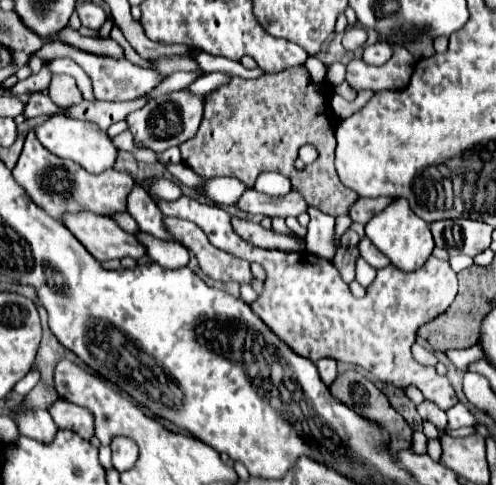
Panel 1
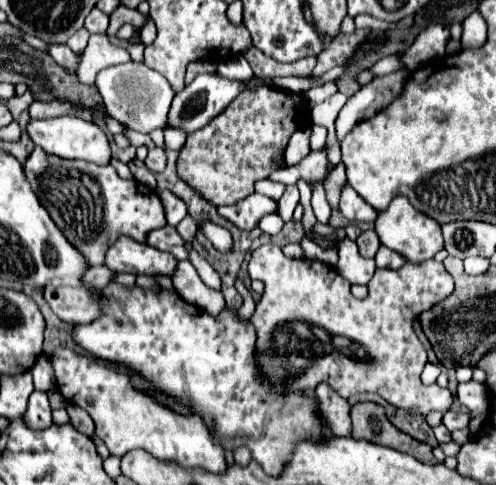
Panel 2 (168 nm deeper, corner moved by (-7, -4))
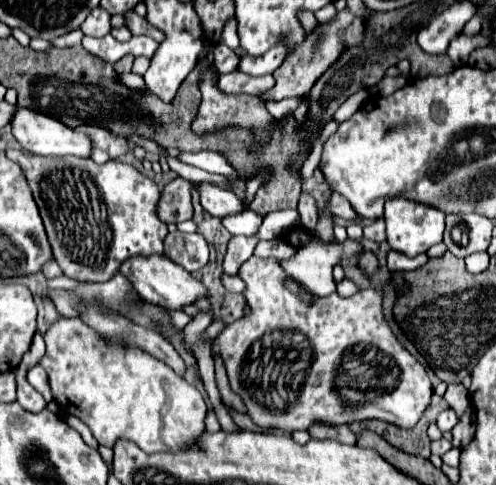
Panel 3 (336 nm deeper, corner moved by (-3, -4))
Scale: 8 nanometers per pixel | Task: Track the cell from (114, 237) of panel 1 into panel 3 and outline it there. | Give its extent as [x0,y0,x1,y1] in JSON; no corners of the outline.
[120,255,208,311]

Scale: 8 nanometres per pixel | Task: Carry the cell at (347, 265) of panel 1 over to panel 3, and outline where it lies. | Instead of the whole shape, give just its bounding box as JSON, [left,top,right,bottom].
[364,219,386,243]

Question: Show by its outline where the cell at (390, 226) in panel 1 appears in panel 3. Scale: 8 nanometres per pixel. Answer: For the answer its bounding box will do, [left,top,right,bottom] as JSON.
[386,197,444,257]

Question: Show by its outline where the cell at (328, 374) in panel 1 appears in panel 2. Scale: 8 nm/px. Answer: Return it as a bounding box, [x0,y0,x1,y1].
[316,381,350,437]

